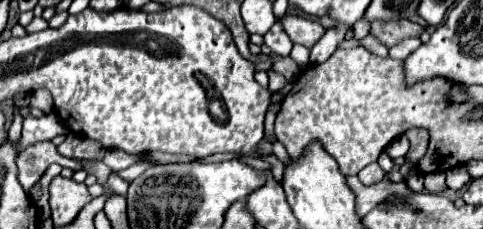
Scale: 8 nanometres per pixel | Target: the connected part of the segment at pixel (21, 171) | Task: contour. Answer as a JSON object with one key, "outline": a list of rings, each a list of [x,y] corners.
{"outline":[[[40,141],[30,145],[28,149],[24,149],[18,157],[18,181],[20,185],[30,191],[30,187],[40,179],[40,175],[52,165],[52,163],[60,163],[62,167],[70,167],[74,171],[80,169],[80,165],[74,159],[62,157],[56,151],[56,145],[52,141]]]}

